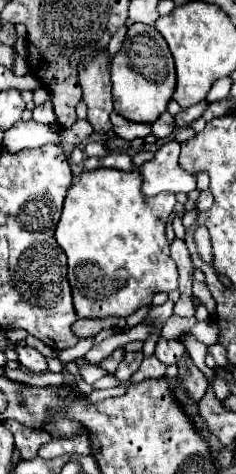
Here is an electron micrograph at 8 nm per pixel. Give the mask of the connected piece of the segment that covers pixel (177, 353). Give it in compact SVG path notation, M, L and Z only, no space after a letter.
M160 339L156 343L156 357L166 363L166 365L172 365L176 361L180 361L182 357L186 355L186 349L180 341L168 341L168 339Z

